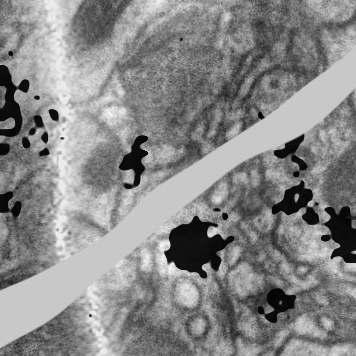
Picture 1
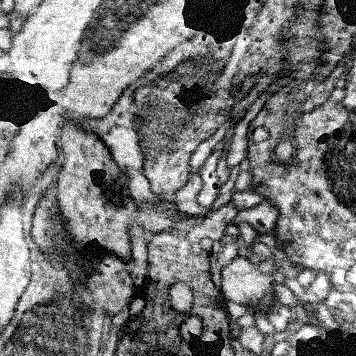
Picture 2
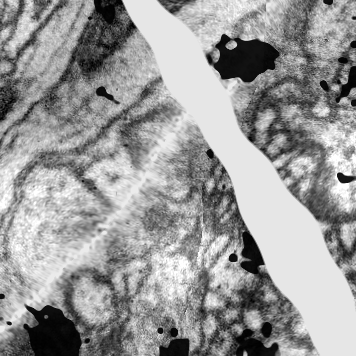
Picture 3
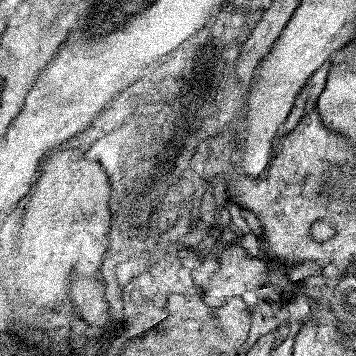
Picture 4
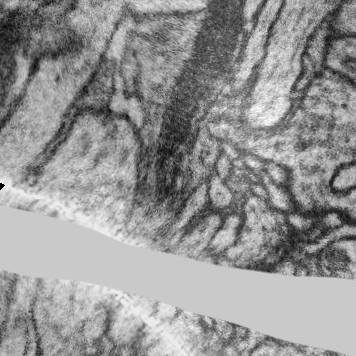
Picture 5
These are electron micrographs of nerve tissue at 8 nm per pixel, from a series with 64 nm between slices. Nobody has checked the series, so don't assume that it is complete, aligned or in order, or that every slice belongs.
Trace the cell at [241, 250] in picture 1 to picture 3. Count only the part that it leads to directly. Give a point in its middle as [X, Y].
[219, 243]

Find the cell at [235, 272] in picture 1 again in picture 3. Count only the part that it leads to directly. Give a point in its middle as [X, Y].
[236, 272]

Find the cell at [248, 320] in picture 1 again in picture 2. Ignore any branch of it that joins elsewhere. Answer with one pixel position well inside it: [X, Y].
[251, 338]

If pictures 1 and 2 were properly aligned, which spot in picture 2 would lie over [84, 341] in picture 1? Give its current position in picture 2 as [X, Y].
[72, 333]

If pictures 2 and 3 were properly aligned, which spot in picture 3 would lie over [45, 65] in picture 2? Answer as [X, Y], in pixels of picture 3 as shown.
[43, 85]

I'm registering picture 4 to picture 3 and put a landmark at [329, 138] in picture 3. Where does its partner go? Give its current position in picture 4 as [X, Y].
[259, 201]

